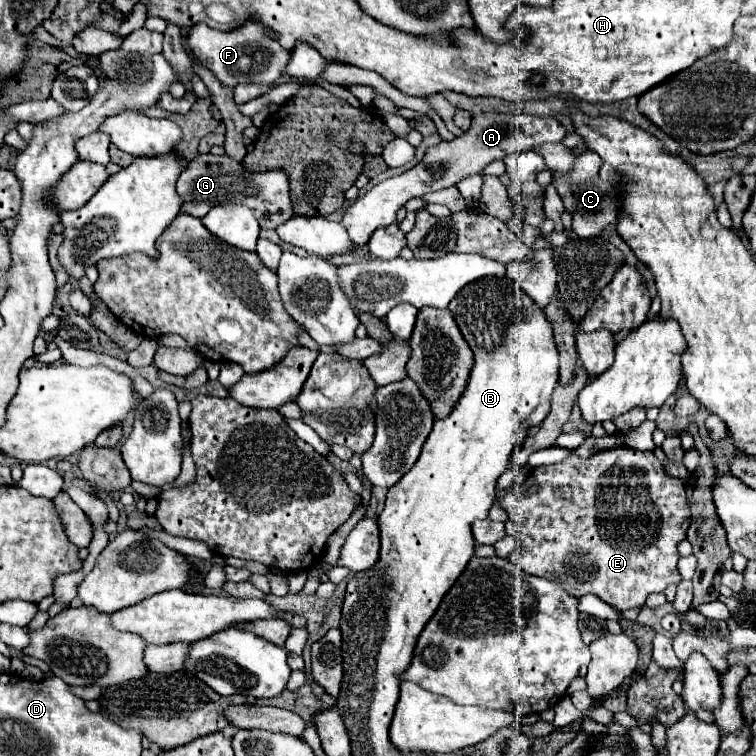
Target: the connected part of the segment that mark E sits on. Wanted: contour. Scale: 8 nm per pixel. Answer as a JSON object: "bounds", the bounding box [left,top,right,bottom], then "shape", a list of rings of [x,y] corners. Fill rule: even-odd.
{"bounds":[501,446,689,610],"shape":[[[621,446],[621,448],[613,448],[613,450],[605,450],[599,452],[587,460],[581,460],[577,456],[571,456],[559,464],[551,464],[551,466],[539,466],[535,468],[523,482],[513,484],[503,500],[501,500],[503,508],[507,510],[509,518],[515,522],[517,526],[517,548],[515,552],[509,556],[521,570],[535,574],[535,576],[543,576],[543,578],[551,578],[557,580],[559,584],[567,584],[563,586],[567,594],[581,598],[585,594],[595,594],[599,596],[603,602],[607,602],[609,606],[613,606],[615,610],[627,610],[627,608],[639,608],[645,604],[645,598],[651,592],[663,592],[667,586],[677,584],[679,572],[677,572],[677,560],[679,560],[679,552],[677,552],[677,544],[681,540],[685,540],[685,532],[689,528],[689,506],[687,506],[687,492],[685,492],[685,484],[679,478],[673,478],[667,474],[665,466],[657,460],[657,456],[653,452],[641,452],[641,450],[633,450],[629,446]]]}

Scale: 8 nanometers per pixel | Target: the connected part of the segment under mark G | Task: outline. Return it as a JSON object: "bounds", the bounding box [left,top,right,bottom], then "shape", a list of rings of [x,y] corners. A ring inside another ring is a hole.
{"bounds":[177,154,293,230],"shape":[[[199,154],[195,156],[187,168],[181,172],[177,180],[177,194],[183,198],[181,210],[195,216],[203,218],[207,212],[217,206],[217,204],[245,204],[253,210],[255,218],[259,220],[261,230],[275,230],[283,222],[287,222],[293,216],[291,200],[289,200],[289,180],[283,172],[261,172],[253,174],[243,168],[241,162],[235,162],[227,154],[223,156],[213,156],[213,154]]]}

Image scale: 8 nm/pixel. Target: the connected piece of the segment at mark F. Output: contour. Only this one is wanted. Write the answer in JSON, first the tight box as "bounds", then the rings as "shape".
{"bounds":[189,18,291,86],"shape":[[[247,18],[243,24],[233,28],[231,32],[213,30],[207,24],[195,24],[189,30],[189,46],[193,54],[225,84],[237,86],[241,82],[253,84],[273,84],[285,74],[285,66],[291,60],[291,50],[279,44],[277,34],[269,34],[269,28],[263,26],[255,18]]]}

